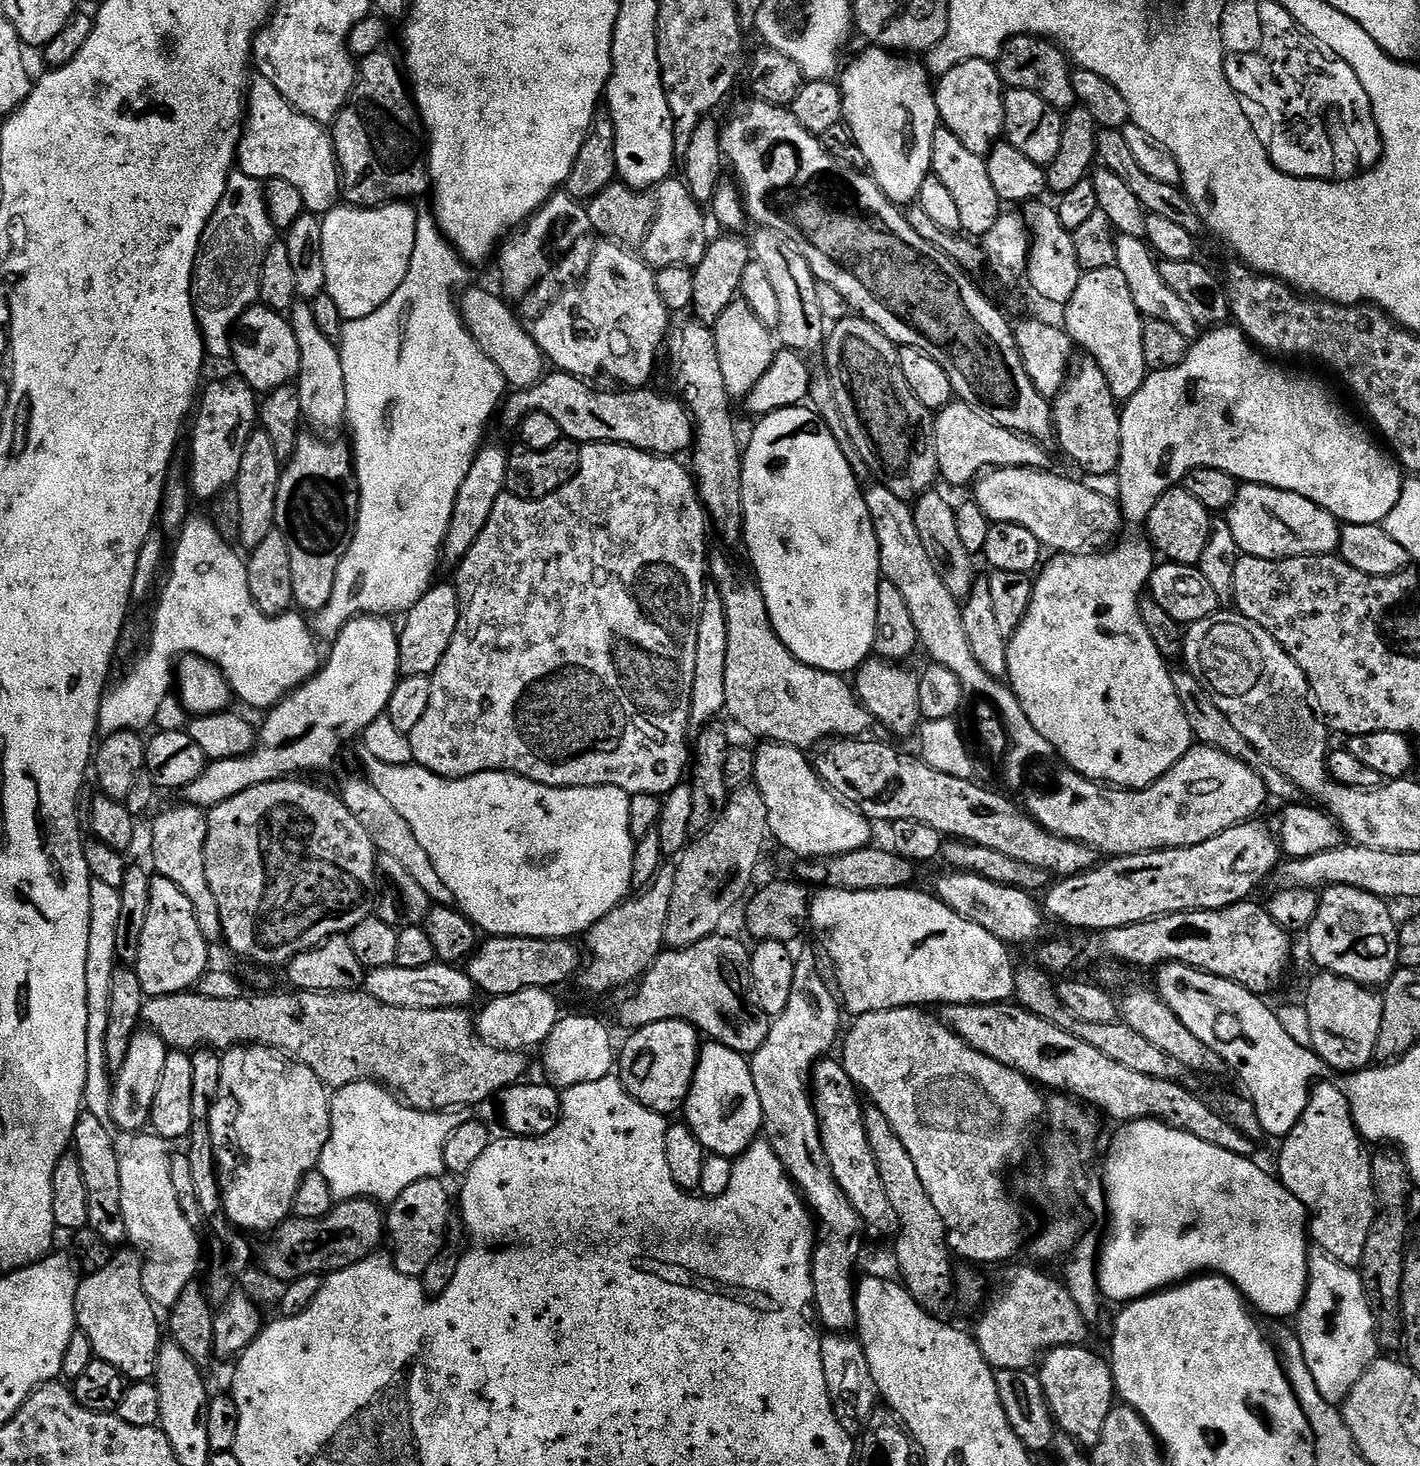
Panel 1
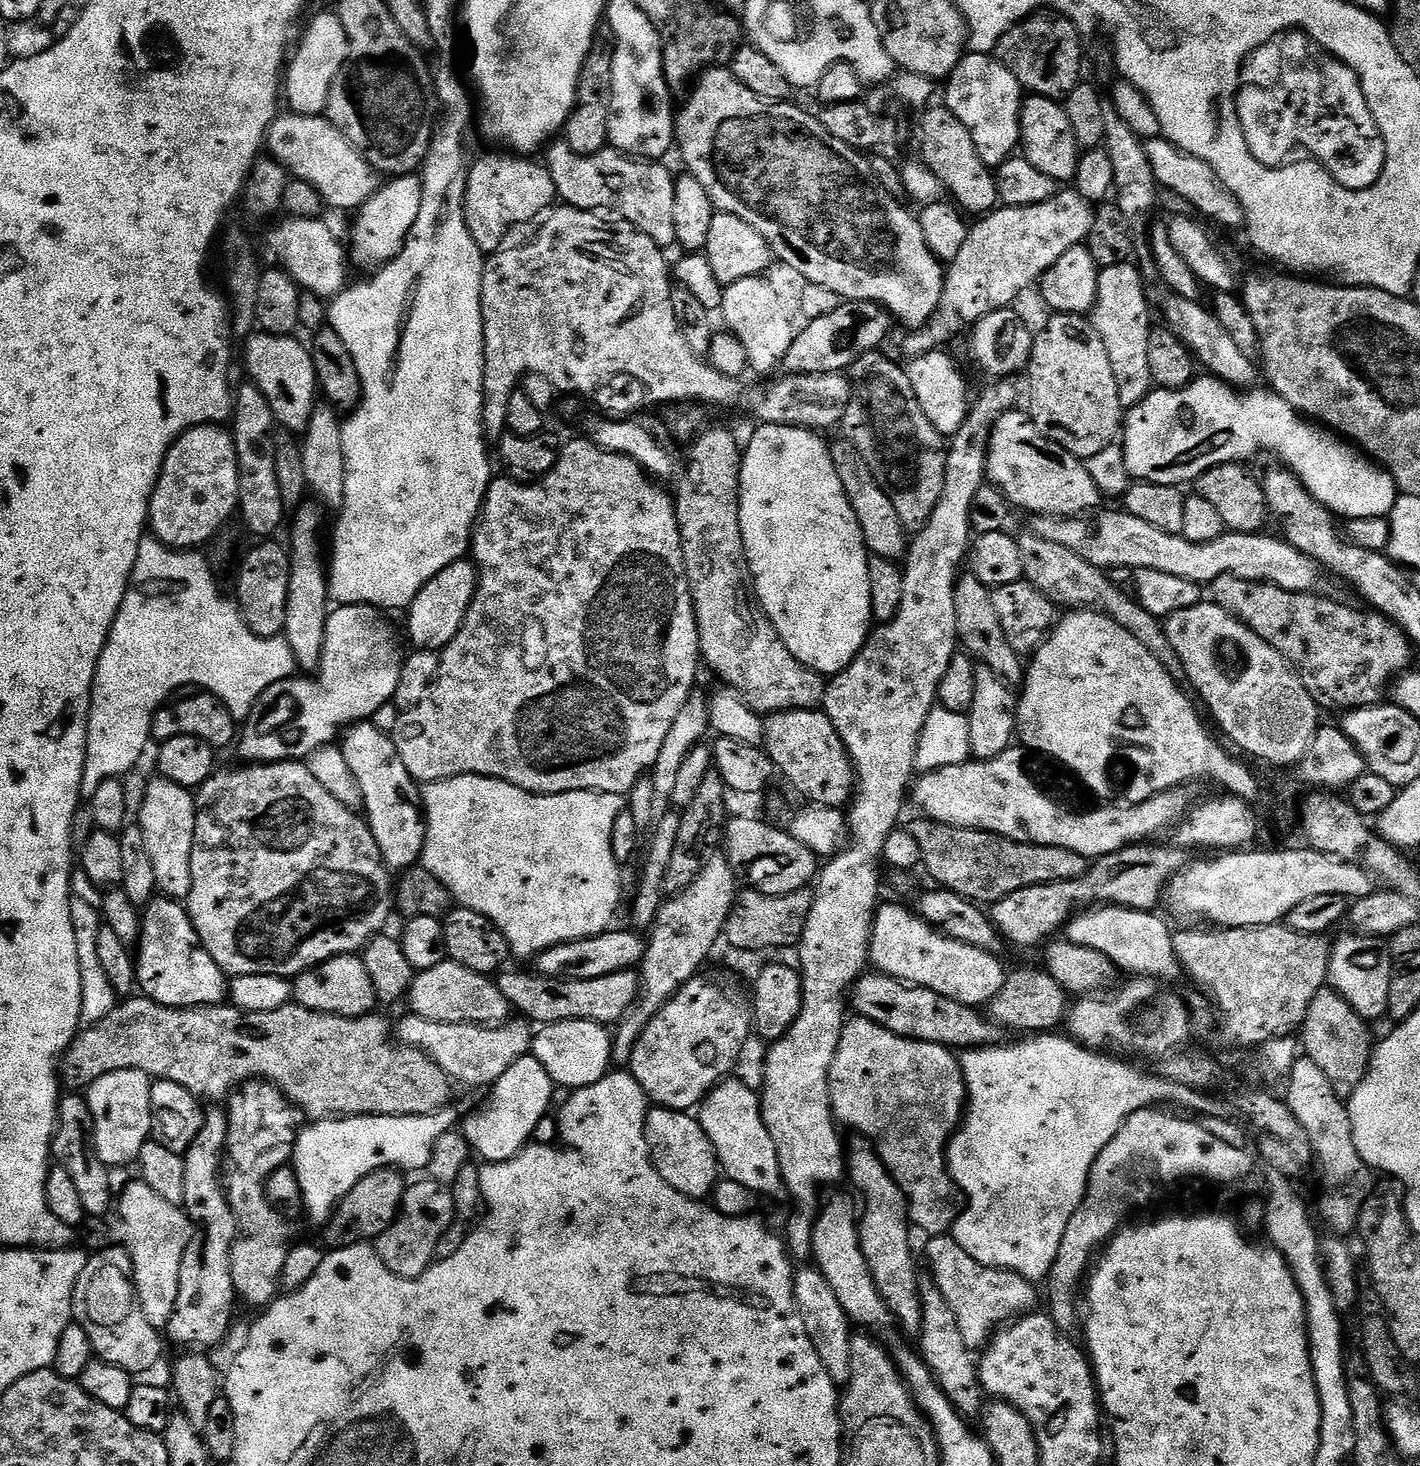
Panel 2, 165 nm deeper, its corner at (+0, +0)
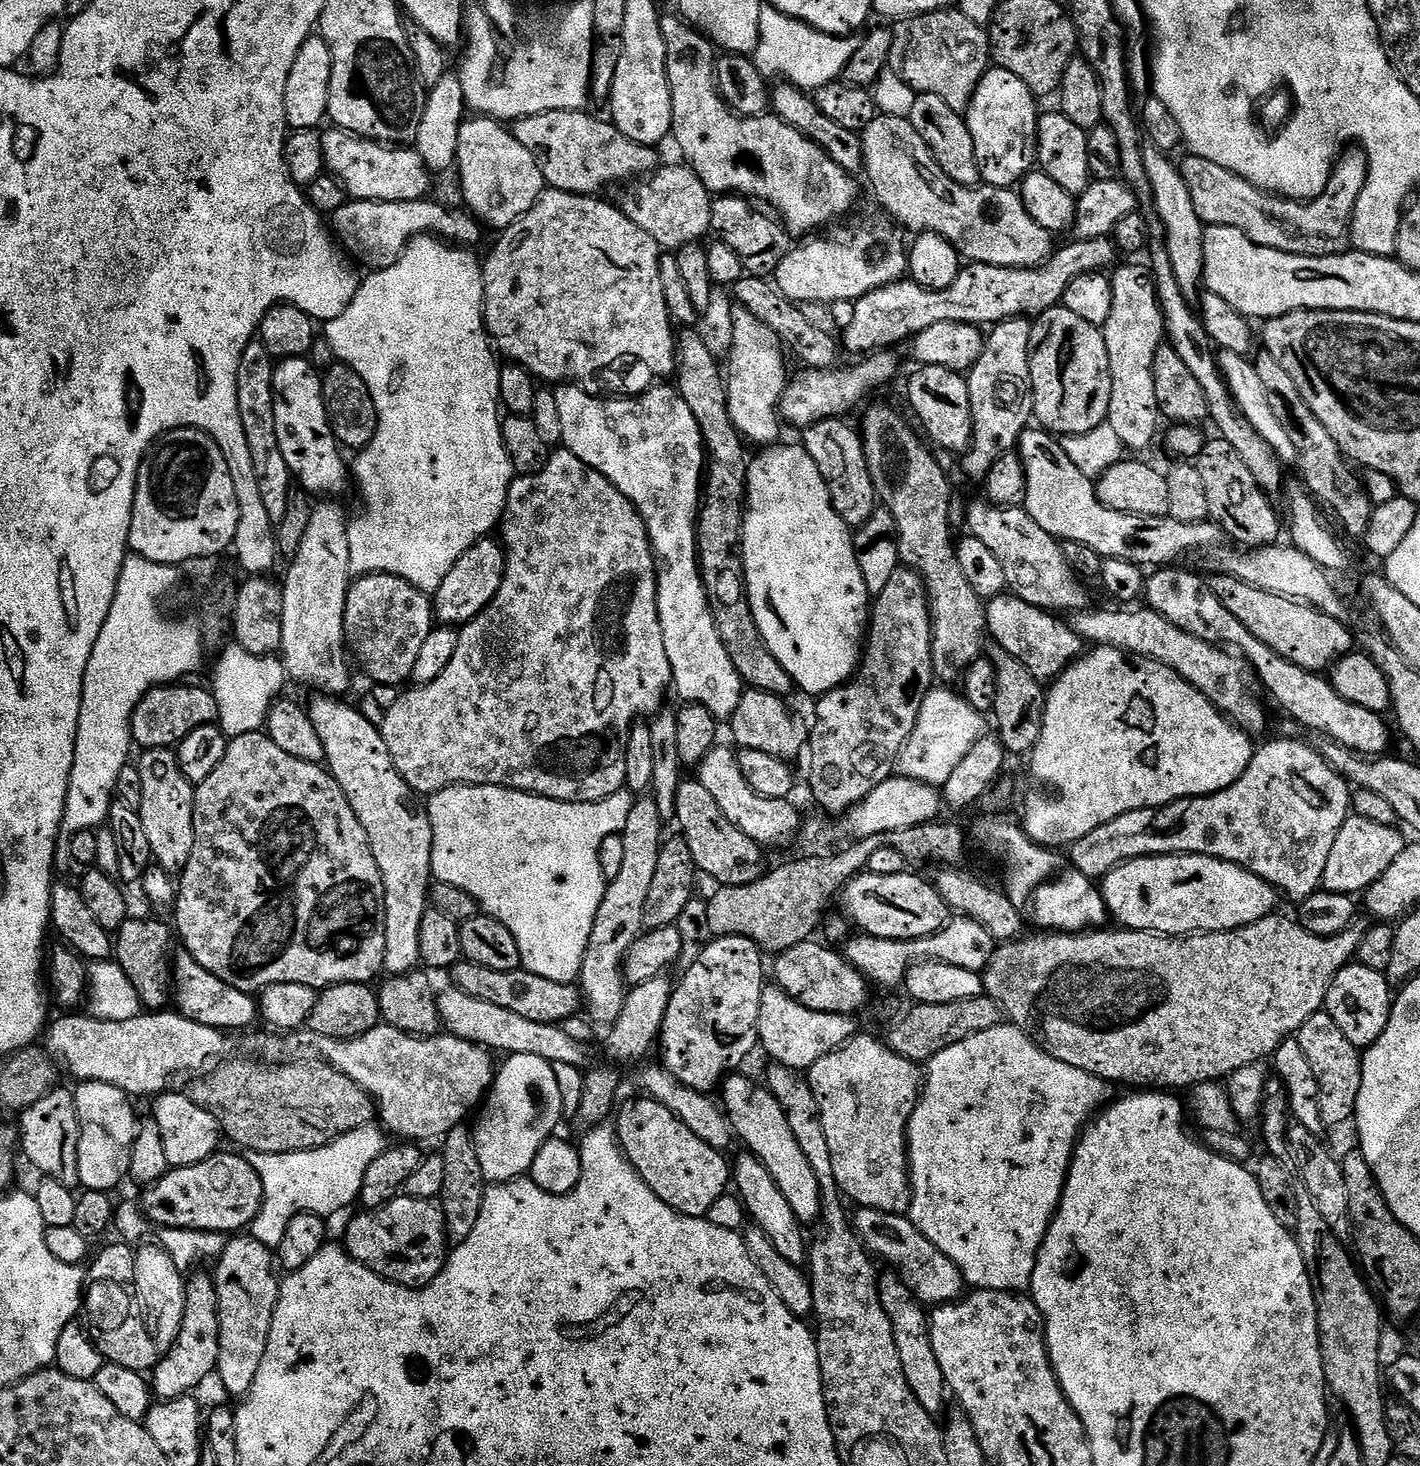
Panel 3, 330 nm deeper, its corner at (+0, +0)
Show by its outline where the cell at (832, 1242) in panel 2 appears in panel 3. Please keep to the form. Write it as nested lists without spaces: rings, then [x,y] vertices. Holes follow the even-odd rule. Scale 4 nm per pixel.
[[[740,1074],[729,1075],[722,1084],[722,1093],[724,1092],[722,1107],[729,1122],[732,1123],[733,1133],[738,1137],[739,1143],[741,1140],[748,1147],[745,1149],[751,1155],[757,1156],[766,1166],[766,1170],[770,1170],[770,1178],[774,1178],[780,1193],[786,1197],[786,1202],[790,1202],[790,1210],[794,1210],[794,1214],[800,1219],[801,1225],[808,1226],[811,1220],[812,1223],[819,1221],[820,1187],[818,1186],[818,1178],[814,1174],[810,1162],[806,1162],[806,1154],[802,1154],[802,1149],[798,1147],[798,1142],[794,1139],[794,1130],[790,1130],[788,1113],[782,1110],[778,1098],[774,1098],[774,1094],[769,1092],[767,1087],[760,1085],[759,1088],[750,1077],[736,1075]]]

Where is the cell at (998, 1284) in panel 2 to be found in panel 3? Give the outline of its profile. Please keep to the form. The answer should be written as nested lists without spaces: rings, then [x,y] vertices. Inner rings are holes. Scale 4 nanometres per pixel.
[[[860,1208],[854,1216],[854,1227],[860,1241],[873,1257],[882,1259],[888,1263],[887,1267],[895,1271],[905,1284],[912,1289],[917,1300],[925,1306],[939,1306],[951,1304],[963,1297],[966,1292],[964,1275],[926,1238],[912,1225],[911,1220],[904,1214],[893,1214],[874,1210],[873,1208]]]

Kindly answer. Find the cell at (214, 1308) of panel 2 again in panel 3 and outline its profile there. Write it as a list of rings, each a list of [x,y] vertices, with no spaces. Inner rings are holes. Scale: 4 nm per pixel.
[[[193,1273],[194,1276],[192,1278],[190,1276],[185,1283],[184,1318],[176,1338],[176,1345],[169,1352],[161,1355],[150,1380],[157,1401],[173,1400],[179,1396],[195,1393],[202,1378],[216,1370],[220,1337],[216,1284],[211,1275],[198,1273]]]

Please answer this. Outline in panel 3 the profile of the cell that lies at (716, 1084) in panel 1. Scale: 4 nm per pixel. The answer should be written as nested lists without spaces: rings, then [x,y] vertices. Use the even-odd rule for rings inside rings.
[[[743,1155],[734,1160],[730,1176],[734,1181],[735,1191],[744,1203],[745,1213],[750,1217],[751,1223],[762,1229],[766,1238],[770,1238],[774,1250],[778,1250],[778,1254],[782,1254],[786,1262],[803,1265],[806,1260],[806,1240],[804,1244],[805,1229],[800,1219],[794,1214],[794,1210],[790,1210],[790,1202],[786,1202],[786,1197],[780,1193],[774,1178],[770,1178],[770,1170],[766,1170],[764,1163],[757,1156]]]

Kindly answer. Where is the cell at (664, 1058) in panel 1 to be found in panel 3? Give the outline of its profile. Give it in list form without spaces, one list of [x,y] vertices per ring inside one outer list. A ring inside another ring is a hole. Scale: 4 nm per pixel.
[[[718,936],[709,941],[673,987],[658,1041],[662,1067],[690,1090],[705,1094],[719,1089],[725,1077],[739,1069],[740,1060],[757,1051],[758,1010],[766,987],[766,956],[753,940]]]

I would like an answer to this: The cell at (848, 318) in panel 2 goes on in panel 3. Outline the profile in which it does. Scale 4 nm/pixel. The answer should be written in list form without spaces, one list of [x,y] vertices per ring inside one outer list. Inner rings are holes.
[[[1107,236],[1073,239],[1071,243],[1065,248],[1057,247],[1048,261],[1036,268],[1003,268],[969,263],[961,267],[958,278],[954,278],[946,290],[935,292],[918,286],[918,282],[910,278],[870,290],[870,294],[851,305],[852,317],[849,320],[847,317],[842,328],[843,347],[845,344],[852,352],[871,354],[877,350],[895,349],[895,344],[903,340],[911,341],[922,330],[938,326],[938,322],[995,326],[1003,320],[1038,317],[1063,301],[1066,289],[1074,278],[1091,272],[1104,272],[1117,263],[1116,241]]]

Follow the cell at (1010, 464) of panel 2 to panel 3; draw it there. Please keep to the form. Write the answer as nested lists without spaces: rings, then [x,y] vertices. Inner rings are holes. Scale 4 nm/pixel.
[[[1029,426],[1025,428],[1024,433],[1020,436],[1020,443],[1018,445],[1018,455],[1022,466],[1025,470],[1026,480],[1026,498],[1023,502],[1024,509],[1030,514],[1030,518],[1034,518],[1034,522],[1038,522],[1038,526],[1042,526],[1042,530],[1046,530],[1046,534],[1056,537],[1057,540],[1063,542],[1069,540],[1070,542],[1082,542],[1086,546],[1090,546],[1090,550],[1098,550],[1098,554],[1110,560],[1125,560],[1126,562],[1134,562],[1141,566],[1149,566],[1148,564],[1156,564],[1152,566],[1172,566],[1183,558],[1187,552],[1200,552],[1203,548],[1216,548],[1220,543],[1225,543],[1226,537],[1220,525],[1215,522],[1203,522],[1198,524],[1187,524],[1186,522],[1175,521],[1170,515],[1167,516],[1135,516],[1134,514],[1126,514],[1118,510],[1110,510],[1106,506],[1102,506],[1102,502],[1098,502],[1096,497],[1096,486],[1093,481],[1086,478],[1086,474],[1082,474],[1082,470],[1078,470],[1078,466],[1074,466],[1074,462],[1070,462],[1070,458],[1066,458],[1066,450],[1063,443],[1057,437],[1053,436],[1051,432],[1044,431],[1039,426]]]

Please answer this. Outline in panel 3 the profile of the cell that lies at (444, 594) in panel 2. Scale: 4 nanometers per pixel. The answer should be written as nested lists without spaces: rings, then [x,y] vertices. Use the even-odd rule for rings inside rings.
[[[496,538],[479,540],[458,562],[454,562],[454,570],[442,578],[442,586],[434,594],[434,616],[441,625],[463,626],[469,624],[488,603],[498,594],[498,586],[502,586],[504,577],[504,550]]]

